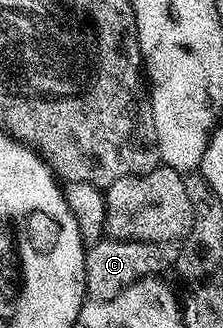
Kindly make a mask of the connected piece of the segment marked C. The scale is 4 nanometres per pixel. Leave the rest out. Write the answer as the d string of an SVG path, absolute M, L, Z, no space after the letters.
M103 237L98 243L88 246L85 251L85 289L87 290L87 299L92 303L97 301L113 301L113 297L117 297L117 293L121 293L125 289L129 289L129 285L133 285L139 279L150 279L158 276L160 273L167 273L163 271L171 271L175 266L175 258L179 255L179 247L173 243L150 243L149 241L133 241L132 239L112 239L110 237Z

